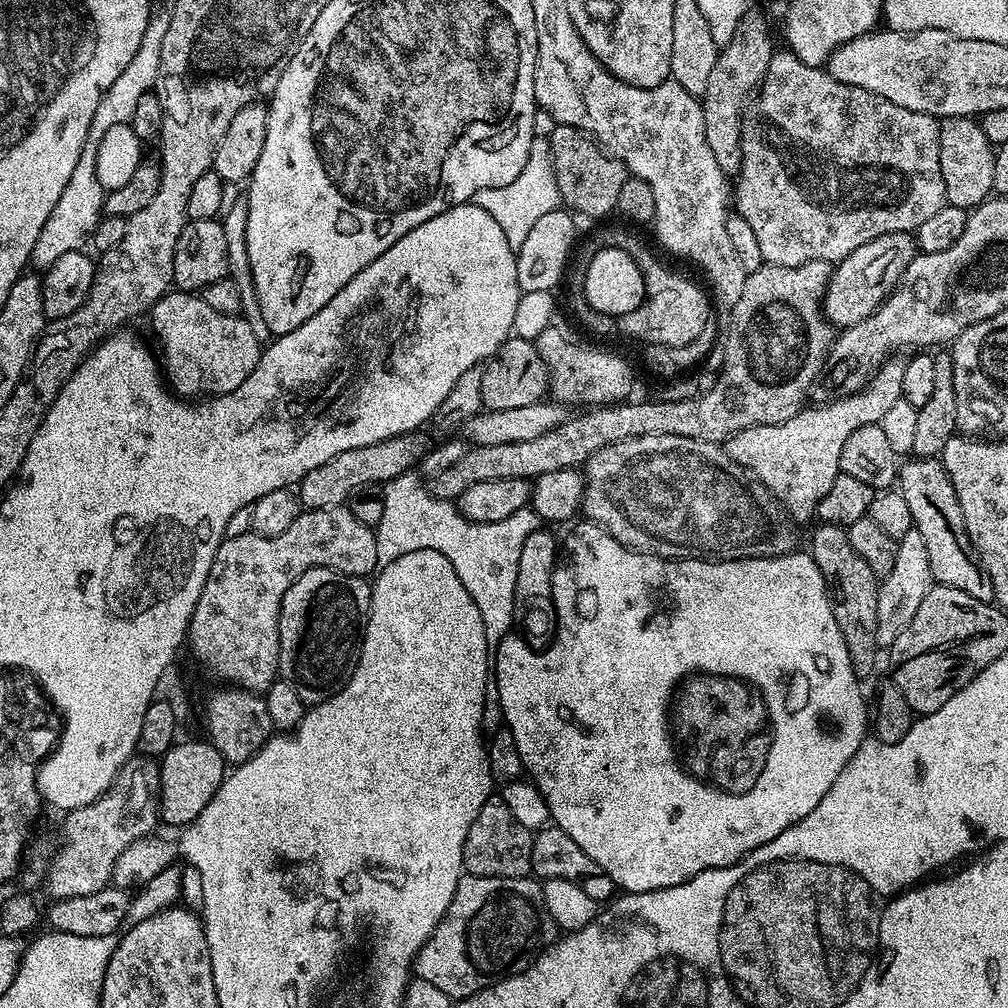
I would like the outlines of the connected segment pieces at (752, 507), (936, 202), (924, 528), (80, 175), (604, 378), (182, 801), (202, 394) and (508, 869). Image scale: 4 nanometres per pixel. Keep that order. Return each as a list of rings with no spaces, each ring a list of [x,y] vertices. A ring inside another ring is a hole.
[[[674,434],[657,436],[639,436],[629,440],[620,440],[616,444],[598,450],[588,457],[584,473],[584,503],[582,512],[591,523],[601,524],[620,544],[637,552],[646,552],[649,556],[663,556],[665,560],[741,560],[742,558],[774,558],[785,556],[797,547],[796,536],[792,533],[793,521],[780,506],[776,495],[765,484],[752,478],[738,462],[728,457],[727,451],[720,444],[711,444],[705,440],[682,438]]]
[[[791,50],[783,51],[773,51],[770,66],[755,97],[756,113],[749,120],[747,117],[743,121],[740,129],[740,170],[734,180],[735,215],[746,218],[746,223],[754,230],[764,263],[793,268],[819,260],[838,262],[846,258],[846,254],[854,254],[858,246],[866,246],[866,242],[882,238],[882,234],[915,233],[916,228],[922,226],[922,222],[938,214],[938,210],[942,210],[946,203],[946,186],[942,182],[942,166],[938,162],[940,120],[918,110],[906,110],[906,106],[897,106],[895,102],[890,102],[878,94],[870,94],[870,90],[838,82],[823,67],[806,66],[806,62],[799,60]]]
[[[908,458],[901,463],[898,491],[910,505],[912,523],[926,542],[926,554],[930,557],[930,574],[937,585],[944,584],[962,590],[974,598],[994,601],[994,586],[990,574],[980,563],[980,555],[974,550],[962,522],[962,506],[958,506],[958,494],[946,474],[943,463],[936,458]]]
[[[157,7],[148,19],[146,34],[134,54],[130,58],[130,66],[118,74],[114,86],[106,90],[102,102],[98,102],[98,110],[94,110],[94,122],[90,122],[90,134],[86,134],[86,142],[82,146],[82,154],[78,154],[78,163],[74,166],[74,174],[70,174],[70,182],[66,182],[66,190],[62,190],[62,198],[50,210],[50,218],[46,218],[46,226],[42,226],[42,234],[38,234],[38,242],[34,242],[34,250],[30,261],[36,270],[47,270],[62,258],[62,254],[79,252],[91,241],[92,231],[98,226],[104,213],[105,190],[102,182],[98,182],[98,146],[102,137],[110,131],[110,126],[127,124],[132,115],[140,108],[147,92],[155,89],[160,78],[162,62],[162,38],[166,38],[166,29],[170,27],[171,11],[167,7]],[[36,267],[36,268],[35,268]]]
[[[556,318],[534,341],[542,362],[546,362],[551,399],[565,406],[607,406],[627,401],[632,392],[631,362],[623,360],[616,352],[603,352],[602,349],[595,348],[591,339],[585,338],[571,323],[569,324],[561,318]]]
[[[207,739],[188,740],[185,744],[176,742],[159,761],[160,791],[158,793],[158,812],[168,824],[187,826],[206,810],[210,798],[222,786],[226,775],[224,757]]]
[[[169,290],[157,304],[152,305],[151,316],[152,332],[156,335],[157,342],[160,343],[158,356],[162,361],[163,375],[166,377],[171,391],[181,397],[211,398],[238,390],[238,386],[242,386],[242,382],[246,382],[246,378],[250,378],[250,374],[258,366],[262,342],[258,338],[254,338],[254,330],[250,330],[250,326],[243,316],[222,314],[220,311],[212,309],[204,301],[203,295]]]
[[[489,798],[478,810],[464,843],[464,870],[470,876],[527,877],[532,870],[533,833],[514,818],[500,798]]]

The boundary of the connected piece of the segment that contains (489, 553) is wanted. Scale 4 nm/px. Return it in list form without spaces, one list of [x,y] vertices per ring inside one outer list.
[[[409,470],[383,485],[384,513],[382,522],[374,529],[378,565],[394,562],[402,558],[402,554],[410,554],[410,550],[438,550],[438,554],[446,554],[450,566],[454,566],[454,574],[462,578],[462,586],[466,586],[470,598],[474,598],[474,606],[478,606],[478,614],[482,614],[488,647],[495,650],[514,628],[514,586],[518,582],[522,542],[541,527],[542,521],[527,507],[502,522],[470,522],[453,501],[433,496],[425,481],[416,474]]]

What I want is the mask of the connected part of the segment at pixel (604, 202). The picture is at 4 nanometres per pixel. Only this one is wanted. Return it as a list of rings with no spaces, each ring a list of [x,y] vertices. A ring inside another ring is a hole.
[[[556,124],[553,129],[553,132],[547,133],[546,155],[554,166],[551,179],[561,205],[573,213],[581,212],[584,216],[613,215],[616,212],[618,193],[622,191],[622,182],[626,182],[630,175],[624,163],[608,155],[592,137],[574,126]]]

